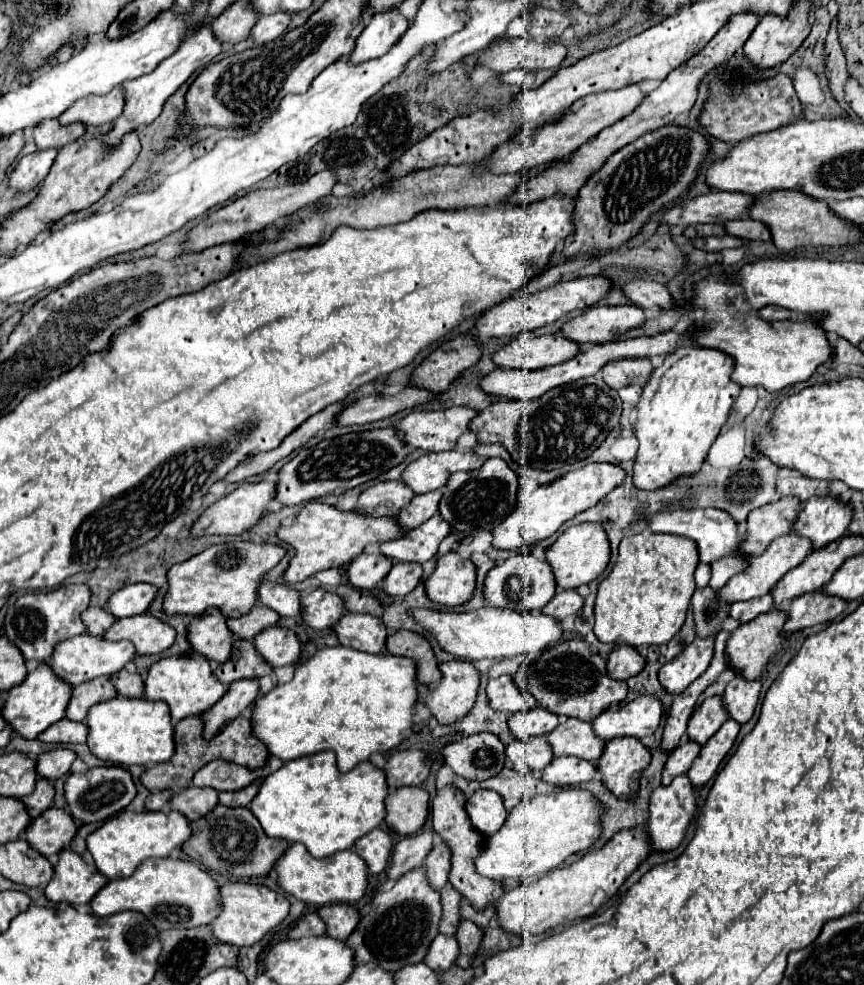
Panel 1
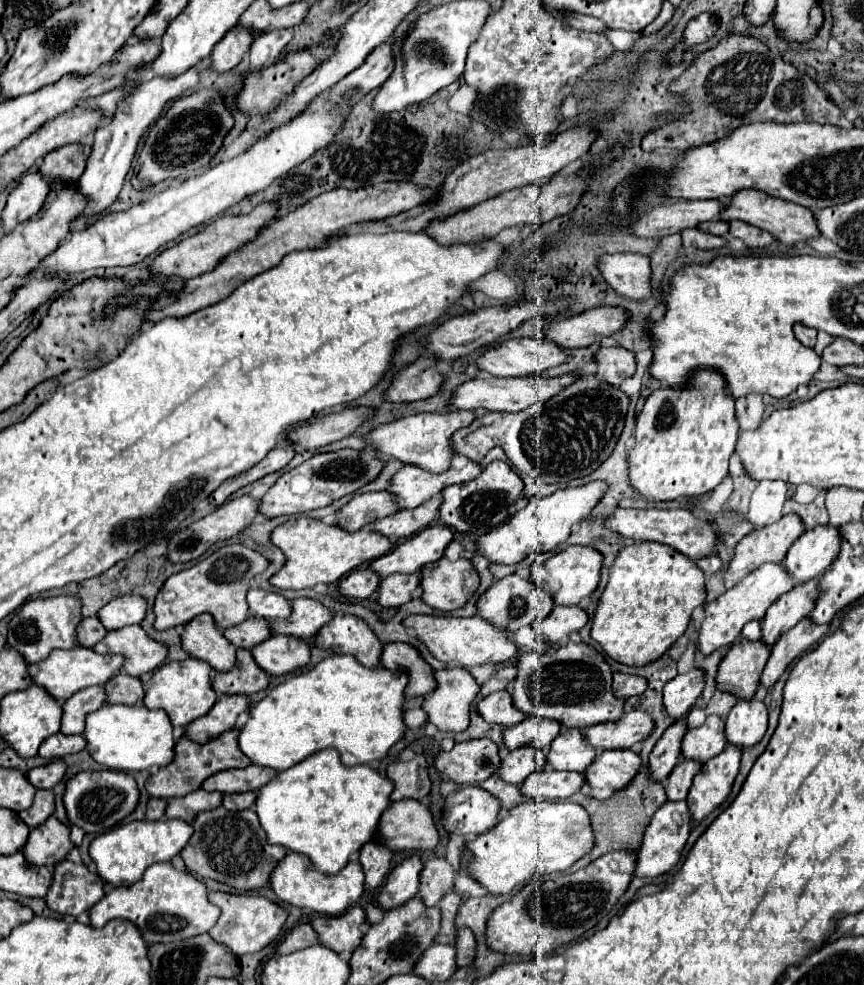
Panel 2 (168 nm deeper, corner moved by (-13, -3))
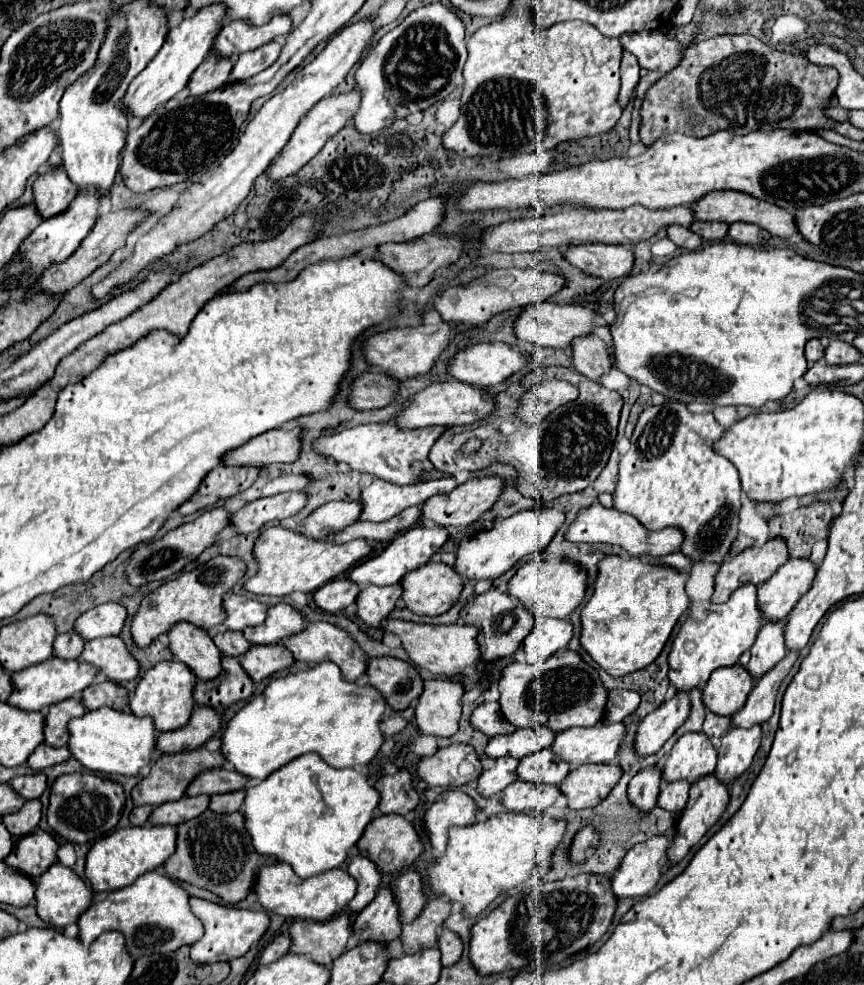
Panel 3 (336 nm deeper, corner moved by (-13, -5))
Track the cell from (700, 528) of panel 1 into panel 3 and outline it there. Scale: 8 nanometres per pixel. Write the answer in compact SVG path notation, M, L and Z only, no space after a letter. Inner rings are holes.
M595 502L591 508L585 508L577 514L575 522L569 526L567 540L571 542L605 542L605 544L617 544L625 548L631 556L641 556L645 560L659 560L671 552L677 552L683 544L683 532L679 528L663 528L659 532L649 532L649 528L643 528L639 520L627 512L619 512L615 508L605 508L599 502Z

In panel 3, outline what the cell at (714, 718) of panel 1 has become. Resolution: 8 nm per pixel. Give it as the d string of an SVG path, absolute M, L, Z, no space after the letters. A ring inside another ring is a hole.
M703 732L683 734L675 742L669 760L663 766L663 780L667 782L687 780L693 784L701 776L711 774L715 770L715 760L717 750L707 734Z

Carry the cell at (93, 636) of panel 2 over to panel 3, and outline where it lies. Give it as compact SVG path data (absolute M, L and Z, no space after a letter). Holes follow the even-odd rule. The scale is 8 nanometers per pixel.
M71 630L71 632L67 632L67 634L59 634L57 638L55 638L55 656L57 658L65 658L65 660L77 660L79 656L81 656L81 652L83 652L83 646L85 646L85 640L75 632L75 630Z

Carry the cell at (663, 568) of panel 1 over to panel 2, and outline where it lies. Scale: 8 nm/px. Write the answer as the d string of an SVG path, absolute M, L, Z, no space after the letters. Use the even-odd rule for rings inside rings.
M637 542L621 548L609 568L607 586L595 608L591 638L603 652L625 666L645 666L657 660L691 620L691 612L703 606L705 576L693 560L655 542Z

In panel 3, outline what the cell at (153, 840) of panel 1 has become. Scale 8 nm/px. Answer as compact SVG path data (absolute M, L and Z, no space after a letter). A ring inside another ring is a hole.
M169 824L167 826L129 826L99 838L91 846L87 854L87 866L85 866L85 874L91 880L91 888L95 892L101 892L101 890L111 892L111 890L131 886L141 874L155 870L175 852L175 840L177 840L177 828Z

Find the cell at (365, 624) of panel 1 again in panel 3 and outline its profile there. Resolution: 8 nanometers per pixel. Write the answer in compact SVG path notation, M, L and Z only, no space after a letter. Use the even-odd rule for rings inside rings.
M313 622L309 624L303 632L291 636L285 640L287 648L293 652L295 660L301 660L301 662L309 662L309 664L319 664L319 662L325 662L325 660L331 660L335 662L341 672L343 672L343 678L345 680L351 680L351 682L361 682L365 676L367 676L367 654L363 652L363 648L353 640L353 636L349 636L349 632L345 628L339 628L335 624L327 624L327 622Z

